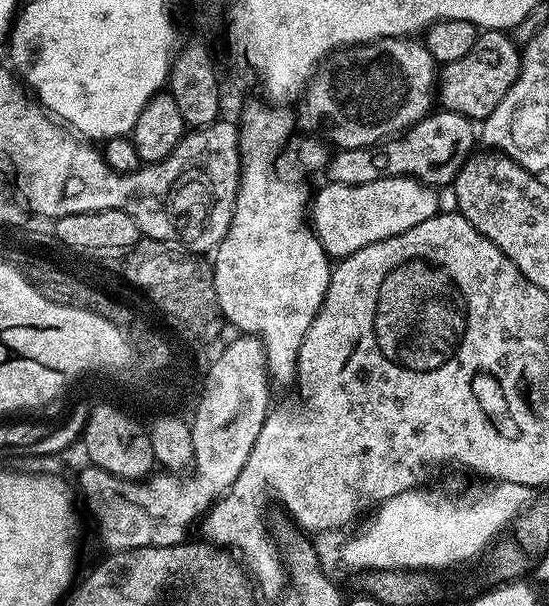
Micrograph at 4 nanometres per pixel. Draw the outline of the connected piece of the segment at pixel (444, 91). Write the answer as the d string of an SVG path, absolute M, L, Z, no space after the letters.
M486 29L463 59L446 61L440 66L435 86L436 100L441 109L450 109L477 123L484 122L485 117L499 107L499 99L511 91L511 83L515 83L520 70L521 49L518 42L508 32Z

